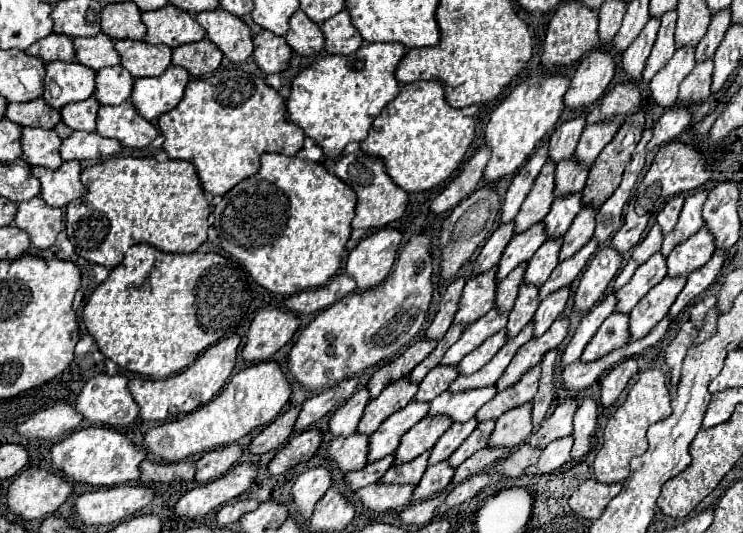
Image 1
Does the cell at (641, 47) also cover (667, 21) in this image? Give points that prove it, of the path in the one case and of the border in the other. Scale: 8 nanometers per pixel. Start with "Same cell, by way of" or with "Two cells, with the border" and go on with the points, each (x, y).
Two cells, with the border (642, 79), (643, 69), (657, 38), (660, 19)

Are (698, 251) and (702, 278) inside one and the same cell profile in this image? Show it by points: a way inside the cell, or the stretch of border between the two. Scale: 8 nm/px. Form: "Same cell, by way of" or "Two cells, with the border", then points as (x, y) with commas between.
Two cells, with the border (687, 278), (697, 269), (704, 267), (716, 250)

